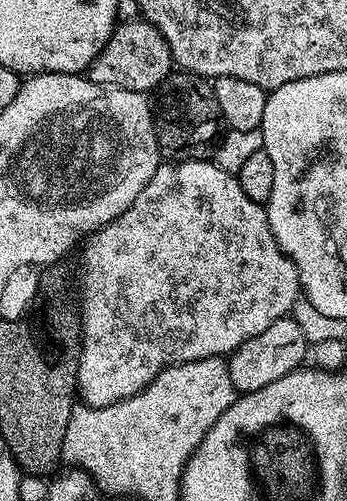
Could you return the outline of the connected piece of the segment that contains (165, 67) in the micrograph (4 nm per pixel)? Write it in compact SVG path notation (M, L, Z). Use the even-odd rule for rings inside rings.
M122 20L114 27L108 44L104 44L102 51L95 56L94 63L89 68L88 77L90 81L101 86L119 86L129 90L151 92L150 90L157 91L162 81L170 77L174 65L175 60L170 55L168 44L156 26L145 20Z

